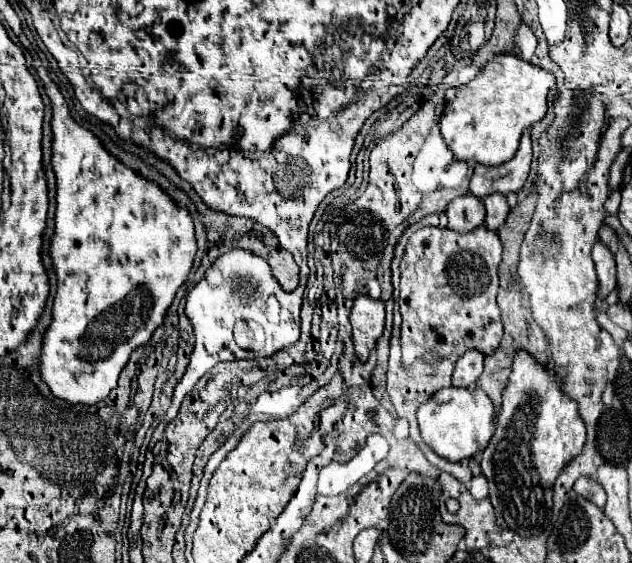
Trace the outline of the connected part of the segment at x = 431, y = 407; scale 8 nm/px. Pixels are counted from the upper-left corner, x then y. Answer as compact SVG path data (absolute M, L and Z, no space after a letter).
M442 388L430 396L418 410L416 420L422 440L442 458L460 462L472 458L480 448L486 448L494 434L494 408L490 398L478 388Z

